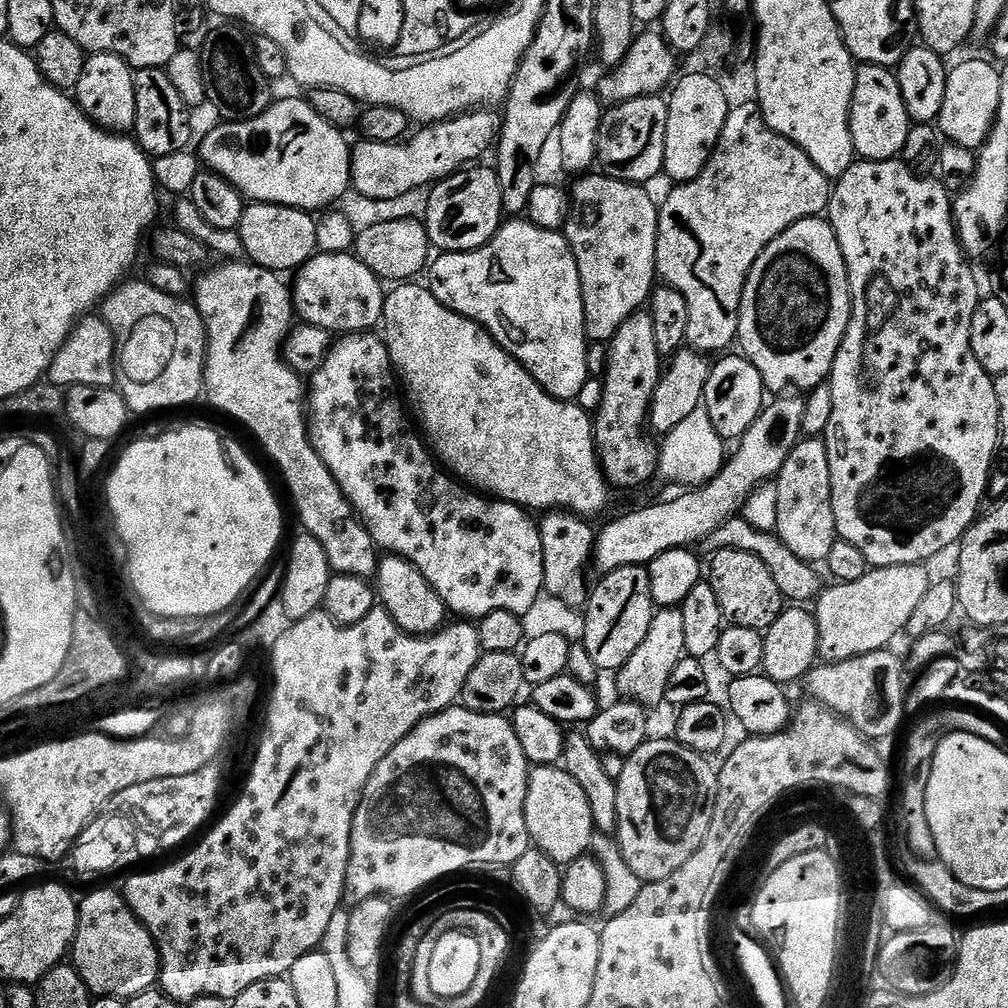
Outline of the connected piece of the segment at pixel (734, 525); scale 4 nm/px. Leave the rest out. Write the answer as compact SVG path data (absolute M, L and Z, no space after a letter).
M737 514L722 526L718 526L702 541L702 548L705 548L705 553L708 554L727 548L746 550L746 554L754 554L754 558L762 558L766 570L770 570L770 574L774 574L774 582L778 582L778 590L784 595L785 601L791 602L793 605L807 605L809 602L815 601L822 591L820 576L812 569L815 567L809 561L799 560L794 554L790 554L790 550L780 541L779 536L750 526L750 522L746 522L743 515Z

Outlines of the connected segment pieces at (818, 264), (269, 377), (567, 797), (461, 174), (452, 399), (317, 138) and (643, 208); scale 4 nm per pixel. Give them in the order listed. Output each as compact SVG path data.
M813 218L792 224L770 246L758 254L746 278L740 303L738 322L738 348L762 374L765 389L772 394L784 394L789 390L811 390L825 383L832 375L832 363L842 346L842 338L852 317L852 295L846 262L838 246L838 238L827 219Z
M220 262L217 268L201 271L200 277L196 280L196 297L194 303L196 309L200 312L200 317L204 323L204 329L208 335L208 356L204 360L204 392L206 400L213 404L220 412L225 412L232 420L237 420L240 424L245 424L252 431L252 436L258 443L264 447L264 452L270 459L276 463L276 468L280 471L280 476L284 479L284 484L288 487L288 492L292 495L292 504L296 507L296 512L300 515L300 524L305 533L314 538L318 538L318 542L322 542L322 550L326 550L326 558L328 564L332 567L335 574L350 574L357 576L366 581L371 581L376 574L376 567L380 564L381 557L378 555L376 543L370 538L370 534L365 530L364 523L357 518L352 511L352 503L345 498L342 490L338 486L338 482L334 482L334 478L330 474L330 470L322 462L322 458L318 458L318 454L314 450L312 440L308 437L308 417L306 415L306 384L293 368L282 358L282 349L284 341L288 339L289 332L294 327L294 305L289 285L283 284L281 277L275 272L258 267L257 264L251 262Z
M536 766L529 771L524 814L529 841L556 864L567 866L589 855L590 838L596 831L590 802L582 786L578 786L578 782L574 782L563 767Z
M468 166L431 185L428 196L428 242L440 252L478 250L499 230L505 215L502 186L495 167Z
M400 282L395 285L396 288L387 293L384 298L384 318L382 321L382 339L388 346L388 353L392 359L392 366L399 383L402 385L403 395L406 397L407 407L411 415L416 415L415 423L420 423L419 431L426 441L427 447L434 453L435 459L457 481L463 482L467 487L483 494L489 498L504 500L508 504L517 504L519 508L533 510L563 510L574 512L578 516L593 518L599 512L604 512L608 508L608 492L610 485L604 478L604 473L600 470L600 465L596 459L596 438L594 435L594 420L589 413L580 409L580 405L575 402L559 400L550 395L528 371L523 368L511 354L496 343L496 339L481 328L472 320L468 320L462 314L442 306L438 298L429 292L427 287L420 282Z
M307 99L279 100L269 104L258 118L220 122L217 128L210 129L198 147L199 159L207 171L216 172L233 184L245 201L301 208L303 212L313 214L331 209L352 188L352 148L344 141L345 133L330 126L330 122L314 111Z
M603 174L592 175L581 175L575 181L577 184L570 188L568 223L562 231L578 262L584 303L584 331L588 333L589 341L607 342L620 329L622 322L626 322L626 318L641 311L649 303L652 289L658 280L656 235L660 214L641 185L627 184L625 180L615 180Z

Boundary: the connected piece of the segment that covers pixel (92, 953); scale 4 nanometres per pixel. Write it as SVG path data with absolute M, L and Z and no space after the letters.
M96 888L85 900L79 901L78 907L78 930L70 949L70 963L78 970L82 982L86 982L93 997L109 996L127 1002L138 994L153 991L160 979L160 955L146 926L138 922L123 895L117 889L115 892L112 888Z

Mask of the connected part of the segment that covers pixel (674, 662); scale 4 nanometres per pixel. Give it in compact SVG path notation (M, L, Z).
M680 607L659 609L653 615L650 630L642 646L638 646L638 650L634 650L634 654L630 654L630 658L621 666L620 671L615 673L614 680L617 690L620 691L619 695L623 699L633 700L636 704L663 705L666 682L670 682L670 674L674 671L674 666L678 666L678 662L685 659L685 646L686 634L684 634Z

